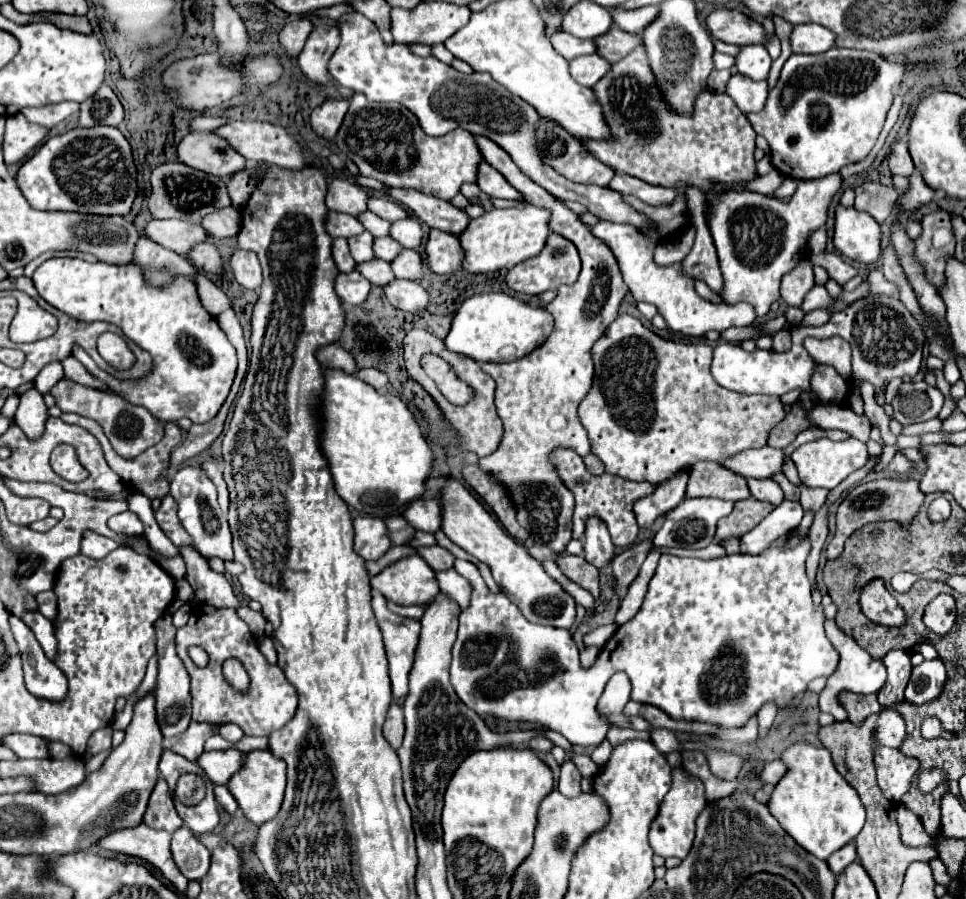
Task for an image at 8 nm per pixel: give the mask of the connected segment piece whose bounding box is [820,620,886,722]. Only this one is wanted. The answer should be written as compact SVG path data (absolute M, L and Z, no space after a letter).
M826 620L826 636L828 640L832 642L832 646L836 648L840 660L838 660L838 666L836 670L828 676L828 682L826 682L826 688L820 692L820 710L822 712L830 712L836 720L848 720L848 712L846 708L840 704L838 696L842 692L854 692L854 694L872 694L872 692L878 692L884 682L886 682L886 666L882 664L882 660L874 660L864 648L860 648L852 636L844 634L834 620Z

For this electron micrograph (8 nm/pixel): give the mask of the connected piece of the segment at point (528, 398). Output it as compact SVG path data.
M486 136L474 138L482 158L494 166L522 194L526 202L548 208L552 212L550 230L572 240L582 260L582 272L576 284L560 286L558 296L546 306L546 310L556 320L556 328L550 334L550 340L516 362L482 364L482 370L496 380L494 402L498 416L504 422L504 438L494 454L480 458L480 470L488 472L502 484L510 502L514 504L518 524L522 524L522 528L532 534L532 540L562 552L572 538L574 494L560 480L558 470L550 462L550 454L556 448L570 448L582 458L590 454L590 442L576 416L576 410L590 390L594 378L590 350L594 342L606 332L610 322L614 322L618 316L618 306L626 296L628 286L618 272L614 254L606 248L606 244L602 244L602 240L594 240L594 236L590 236L588 226L584 226L570 208L566 208L558 198L552 198L544 188L538 188L538 184L534 184L514 164L514 160L510 160L510 156L498 148L498 144Z

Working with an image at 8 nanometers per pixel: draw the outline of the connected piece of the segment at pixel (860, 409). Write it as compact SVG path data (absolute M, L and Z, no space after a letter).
M866 296L860 298L852 304L848 304L844 310L834 312L832 318L826 324L836 324L836 332L842 332L842 338L854 348L852 350L852 390L846 396L846 406L850 406L856 414L864 414L864 402L862 402L862 394L860 394L860 382L870 382L874 386L874 398L878 406L884 406L884 392L886 386L892 378L904 378L910 376L914 378L920 370L920 362L922 362L922 346L924 346L924 332L920 328L920 324L914 320L914 316L908 312L908 308L892 296Z

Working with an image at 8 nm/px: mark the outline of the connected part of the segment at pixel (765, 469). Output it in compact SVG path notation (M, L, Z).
M752 448L738 452L722 462L722 466L742 478L770 478L770 474L782 470L784 452L778 448Z

